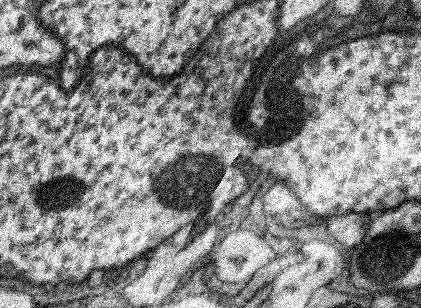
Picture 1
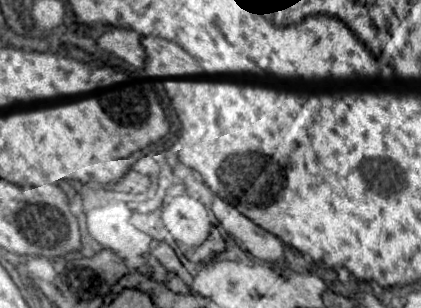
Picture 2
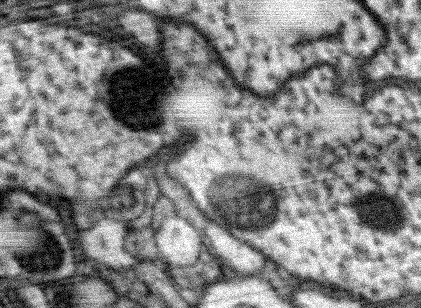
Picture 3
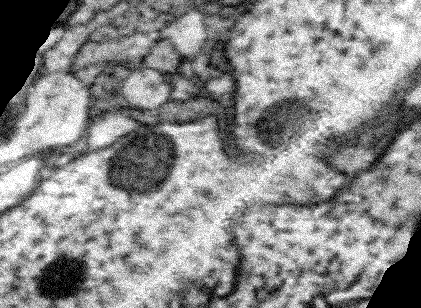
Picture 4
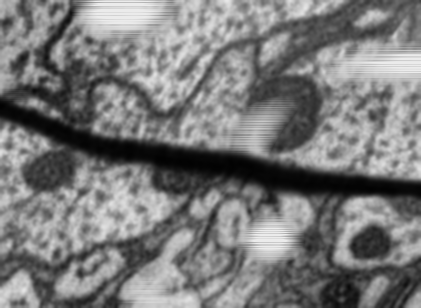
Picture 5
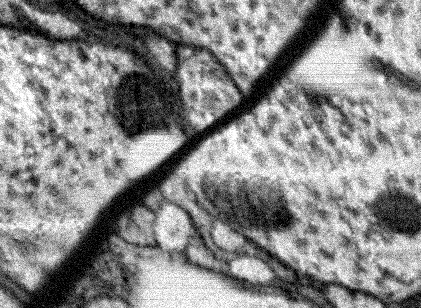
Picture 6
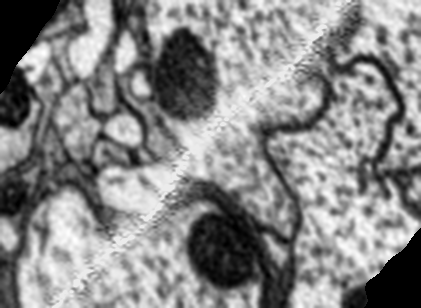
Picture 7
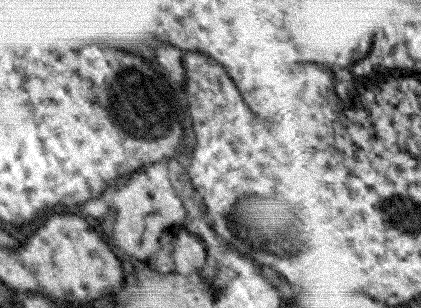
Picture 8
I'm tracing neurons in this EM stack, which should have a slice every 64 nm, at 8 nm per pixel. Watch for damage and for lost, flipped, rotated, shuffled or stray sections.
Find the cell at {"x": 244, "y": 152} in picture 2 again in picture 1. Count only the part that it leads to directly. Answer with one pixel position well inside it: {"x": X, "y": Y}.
{"x": 47, "y": 183}

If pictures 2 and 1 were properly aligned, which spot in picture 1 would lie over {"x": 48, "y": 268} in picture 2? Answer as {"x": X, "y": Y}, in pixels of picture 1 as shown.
{"x": 376, "y": 306}

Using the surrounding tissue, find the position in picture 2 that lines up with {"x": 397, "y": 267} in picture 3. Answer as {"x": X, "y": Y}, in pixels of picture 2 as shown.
{"x": 408, "y": 247}

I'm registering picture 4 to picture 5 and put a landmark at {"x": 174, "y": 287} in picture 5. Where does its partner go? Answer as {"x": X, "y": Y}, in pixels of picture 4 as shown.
{"x": 68, "y": 109}

